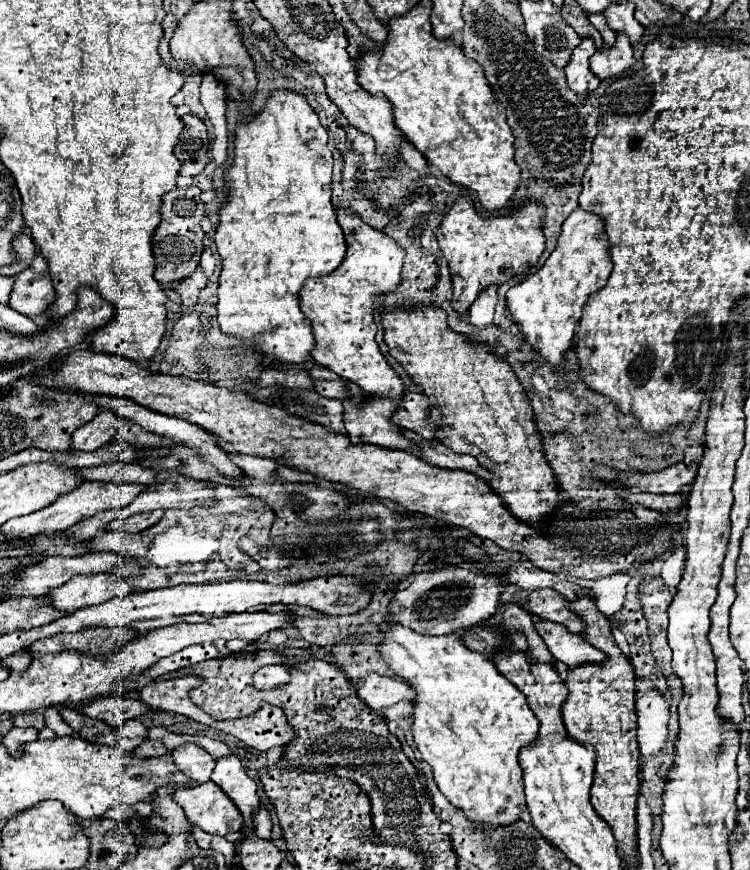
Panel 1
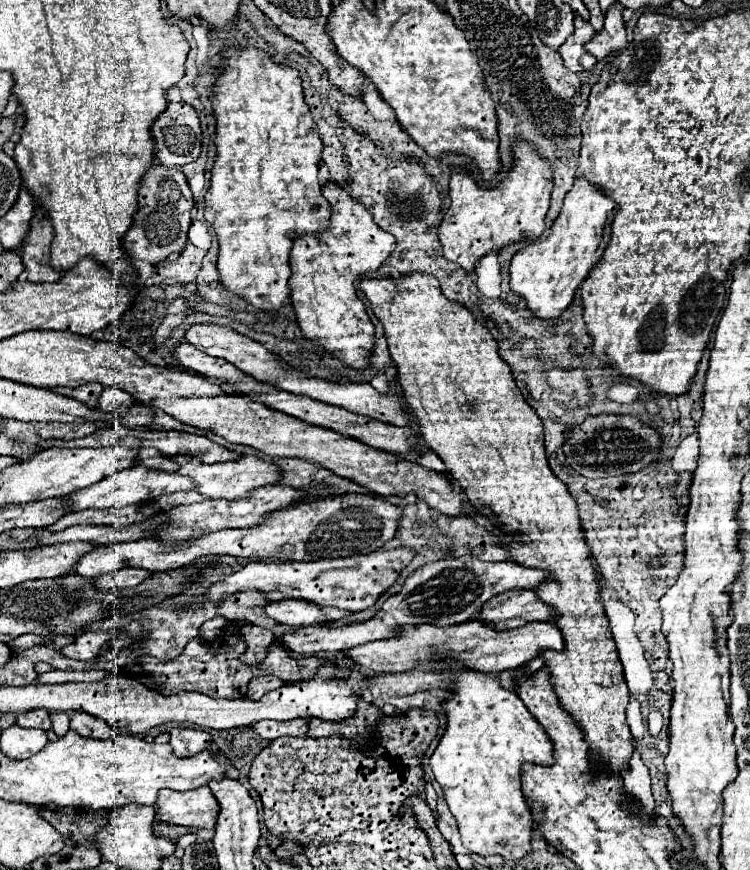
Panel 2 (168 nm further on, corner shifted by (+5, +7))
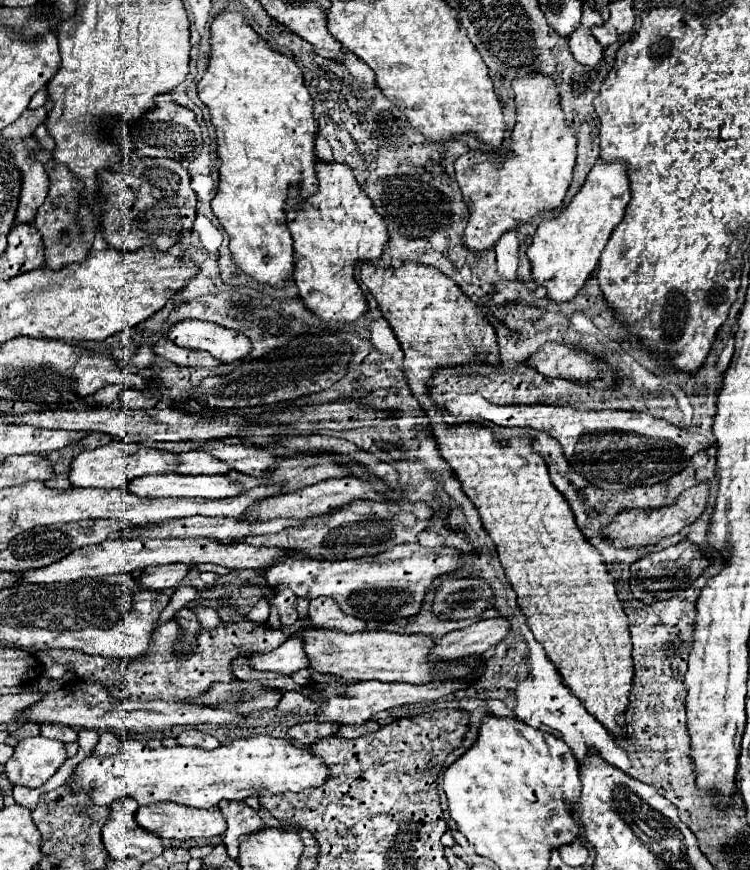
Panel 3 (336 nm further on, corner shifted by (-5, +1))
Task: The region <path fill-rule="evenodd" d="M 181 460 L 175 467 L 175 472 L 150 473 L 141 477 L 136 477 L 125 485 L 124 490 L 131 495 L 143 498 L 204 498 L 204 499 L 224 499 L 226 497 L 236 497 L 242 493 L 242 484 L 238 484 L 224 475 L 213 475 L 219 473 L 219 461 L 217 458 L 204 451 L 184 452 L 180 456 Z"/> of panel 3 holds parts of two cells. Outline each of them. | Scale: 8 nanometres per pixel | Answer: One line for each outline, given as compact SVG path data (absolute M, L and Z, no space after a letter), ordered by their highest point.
M204 451L184 452L181 460L175 467L175 472L180 475L213 475L219 473L219 461L217 458Z
M177 472L150 473L136 477L124 490L143 498L204 498L224 499L242 493L238 484L224 475L180 475Z

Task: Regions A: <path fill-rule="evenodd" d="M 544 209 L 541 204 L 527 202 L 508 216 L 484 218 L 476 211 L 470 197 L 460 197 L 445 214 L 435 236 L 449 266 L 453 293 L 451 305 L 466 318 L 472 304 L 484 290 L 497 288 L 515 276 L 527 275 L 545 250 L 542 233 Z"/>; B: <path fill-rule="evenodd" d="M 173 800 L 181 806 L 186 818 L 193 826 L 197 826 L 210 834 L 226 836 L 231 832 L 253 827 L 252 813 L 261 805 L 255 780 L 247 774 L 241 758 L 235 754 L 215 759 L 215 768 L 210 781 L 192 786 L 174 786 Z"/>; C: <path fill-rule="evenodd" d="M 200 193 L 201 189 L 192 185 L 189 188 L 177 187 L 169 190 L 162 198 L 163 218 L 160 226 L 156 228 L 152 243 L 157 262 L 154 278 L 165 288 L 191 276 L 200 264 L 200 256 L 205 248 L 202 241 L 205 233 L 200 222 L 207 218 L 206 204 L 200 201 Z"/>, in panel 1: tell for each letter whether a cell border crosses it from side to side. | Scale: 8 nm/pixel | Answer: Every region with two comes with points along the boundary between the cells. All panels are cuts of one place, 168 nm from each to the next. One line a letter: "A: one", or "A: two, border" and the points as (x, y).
A: one
B: two, border (210, 781), (213, 781), (234, 804), (243, 818), (243, 825), (245, 827)
C: one

